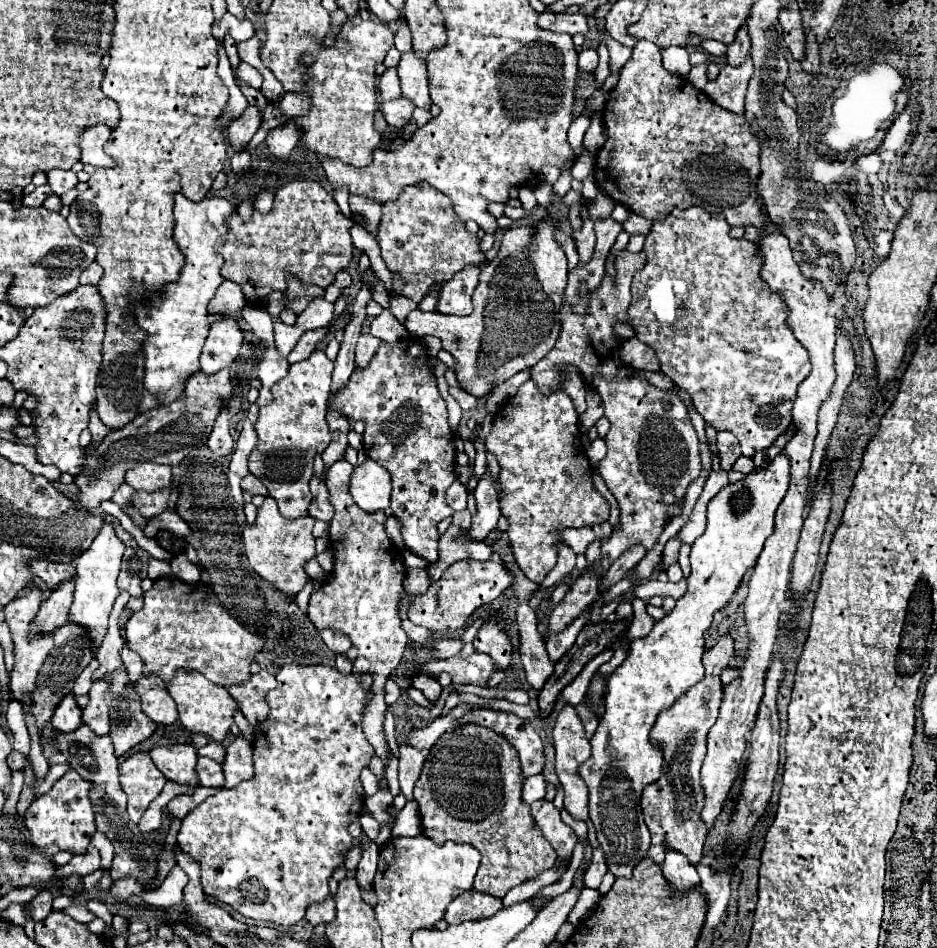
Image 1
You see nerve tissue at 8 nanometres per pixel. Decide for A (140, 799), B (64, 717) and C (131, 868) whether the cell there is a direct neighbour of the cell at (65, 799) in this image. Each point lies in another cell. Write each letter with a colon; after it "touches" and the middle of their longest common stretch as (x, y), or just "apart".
A: apart
B: apart
C: touches (89, 795)

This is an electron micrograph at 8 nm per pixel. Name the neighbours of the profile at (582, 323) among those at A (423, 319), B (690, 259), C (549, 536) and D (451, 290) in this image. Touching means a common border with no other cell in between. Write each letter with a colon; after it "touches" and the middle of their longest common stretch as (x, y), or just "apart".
A: touches (556, 339)
B: touches (631, 285)
C: touches (540, 389)
D: apart

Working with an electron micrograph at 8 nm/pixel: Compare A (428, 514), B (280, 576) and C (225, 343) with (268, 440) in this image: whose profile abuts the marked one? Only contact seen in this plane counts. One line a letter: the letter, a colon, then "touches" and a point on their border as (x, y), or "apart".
A: touches (327, 401)
B: touches (281, 512)
C: apart

